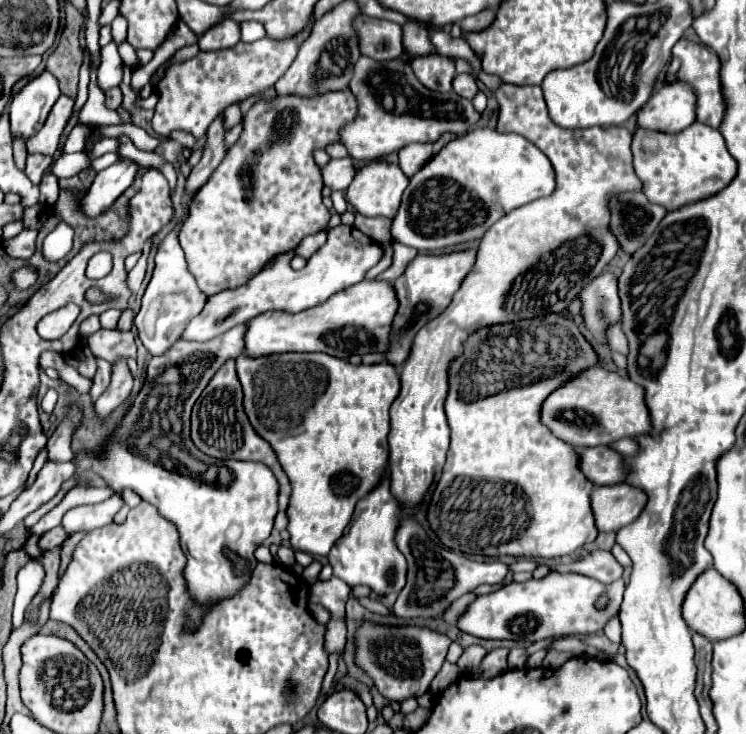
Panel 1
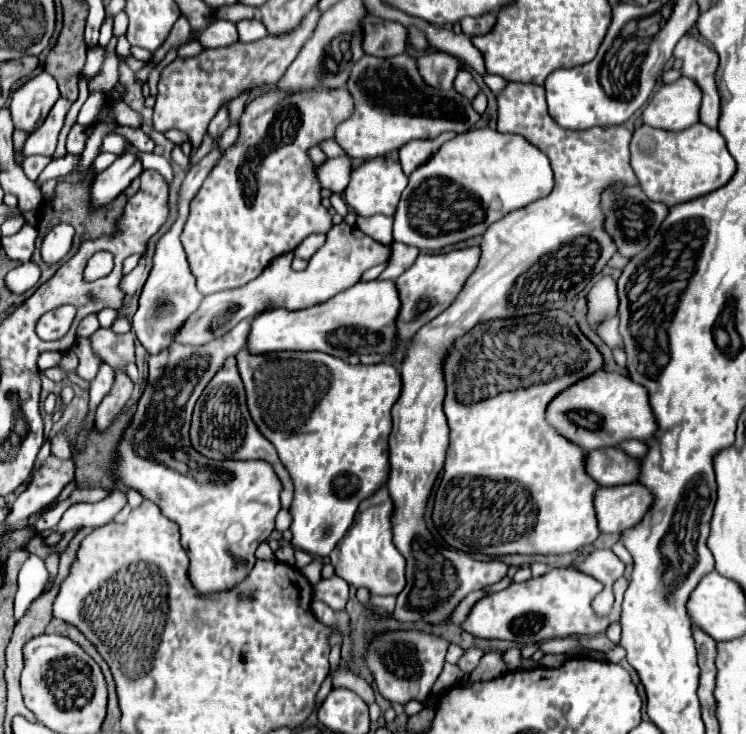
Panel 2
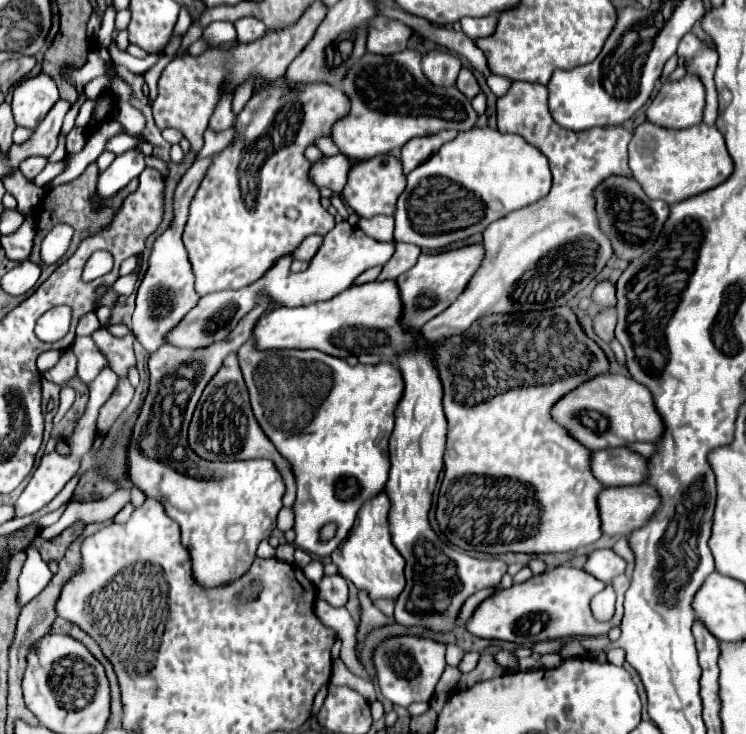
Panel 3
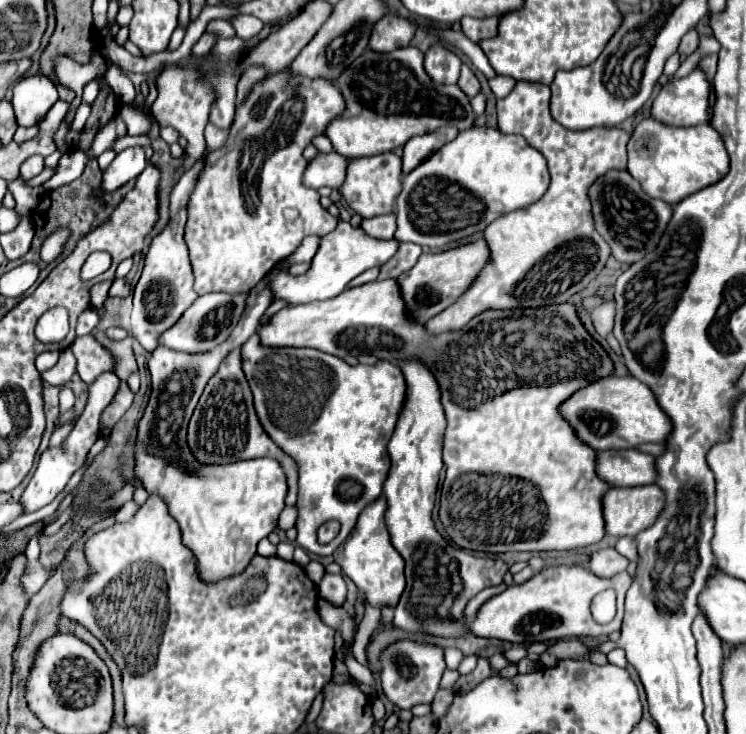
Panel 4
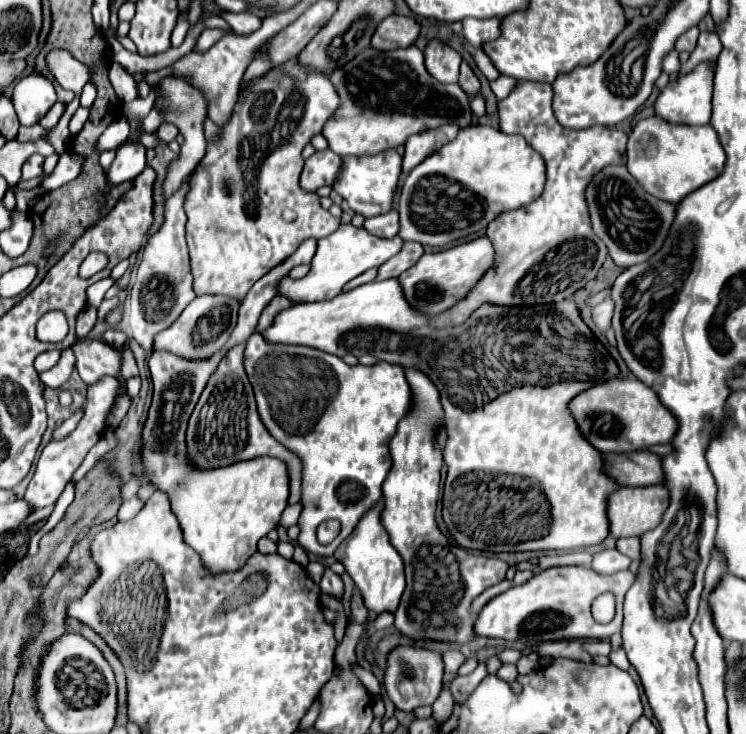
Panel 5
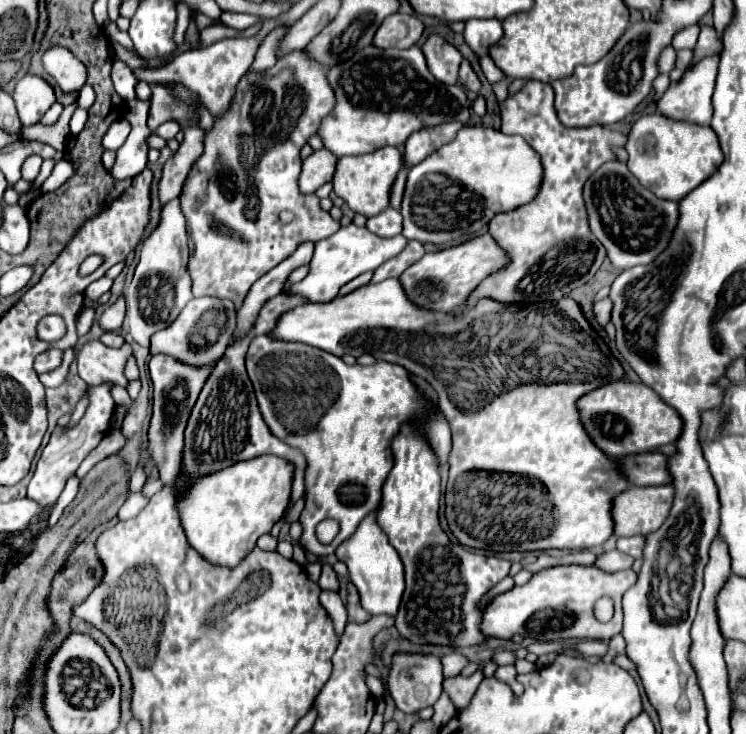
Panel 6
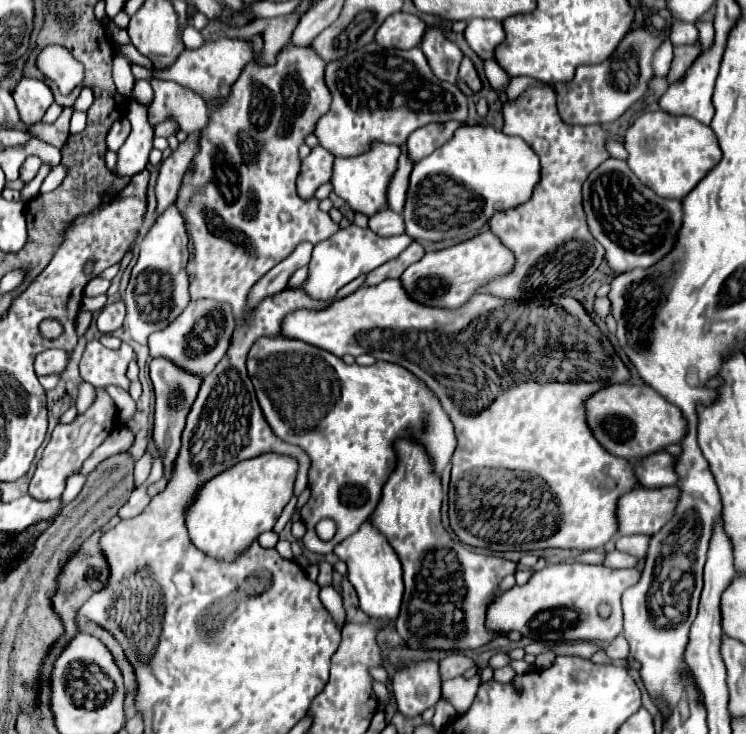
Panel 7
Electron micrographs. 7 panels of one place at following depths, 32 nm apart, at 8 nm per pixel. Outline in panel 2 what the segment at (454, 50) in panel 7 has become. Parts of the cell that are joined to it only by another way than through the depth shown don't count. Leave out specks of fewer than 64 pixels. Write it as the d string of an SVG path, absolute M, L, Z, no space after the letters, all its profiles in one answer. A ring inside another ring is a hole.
M432 50L418 58L418 68L420 68L420 74L426 80L426 84L430 84L432 88L448 90L448 88L452 88L454 78L460 70L460 60L446 52Z

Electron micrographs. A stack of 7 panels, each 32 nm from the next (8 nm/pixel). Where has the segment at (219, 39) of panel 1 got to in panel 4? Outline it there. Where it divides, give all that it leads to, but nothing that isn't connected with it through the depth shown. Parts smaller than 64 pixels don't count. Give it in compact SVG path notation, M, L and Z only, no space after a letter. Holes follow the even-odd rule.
M212 20L208 22L208 32L216 32L218 38L228 38L228 36L234 36L234 28L228 20Z

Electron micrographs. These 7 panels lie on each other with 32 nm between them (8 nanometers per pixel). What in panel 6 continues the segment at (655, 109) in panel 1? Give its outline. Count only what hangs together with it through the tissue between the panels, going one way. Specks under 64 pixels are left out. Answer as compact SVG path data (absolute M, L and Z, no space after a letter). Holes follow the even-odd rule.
M720 52L702 58L688 68L684 76L662 94L658 108L664 116L680 120L692 120L696 124L710 124L712 120L712 90L718 72Z

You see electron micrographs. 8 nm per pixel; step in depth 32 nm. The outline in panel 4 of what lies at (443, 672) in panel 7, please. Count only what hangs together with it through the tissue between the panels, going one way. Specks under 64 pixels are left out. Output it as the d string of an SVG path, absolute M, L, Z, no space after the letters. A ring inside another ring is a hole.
M448 648L444 652L444 660L446 660L446 668L450 670L456 670L460 666L460 662L464 660L464 654L458 650L458 648Z

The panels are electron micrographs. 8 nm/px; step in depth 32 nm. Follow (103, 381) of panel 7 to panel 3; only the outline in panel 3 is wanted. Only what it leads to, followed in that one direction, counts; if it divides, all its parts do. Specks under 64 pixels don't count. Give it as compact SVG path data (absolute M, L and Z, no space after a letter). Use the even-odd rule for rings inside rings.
M76 336L72 344L72 352L78 358L78 368L80 368L80 380L90 384L102 368L108 366L108 358L100 352L100 348L94 344L90 336Z

